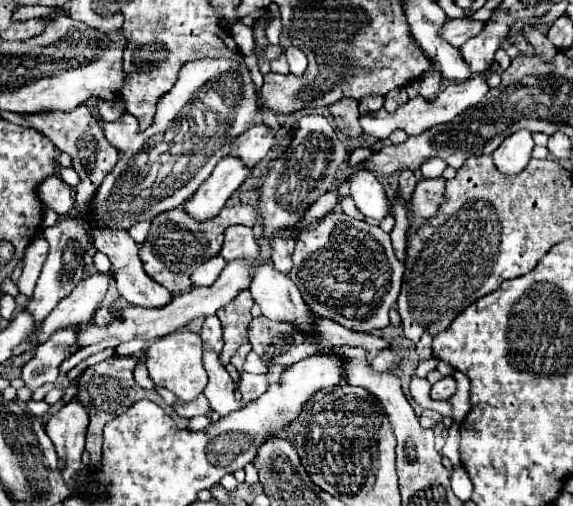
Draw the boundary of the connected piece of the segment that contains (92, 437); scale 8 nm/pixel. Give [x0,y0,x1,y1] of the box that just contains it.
[74,355,170,471]

